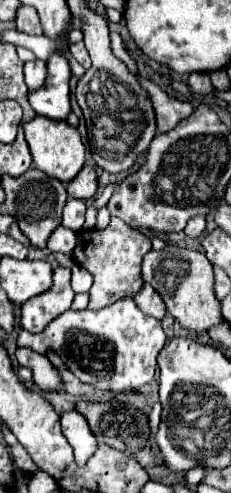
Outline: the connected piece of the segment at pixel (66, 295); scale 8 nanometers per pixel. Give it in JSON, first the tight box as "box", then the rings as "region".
{"box":[21,266,75,334],"region":[[[59,266],[57,270],[53,270],[51,290],[27,300],[21,306],[21,312],[23,312],[21,328],[31,334],[43,332],[51,320],[55,320],[59,314],[71,308],[73,296],[75,292],[71,288],[71,270]]]}

